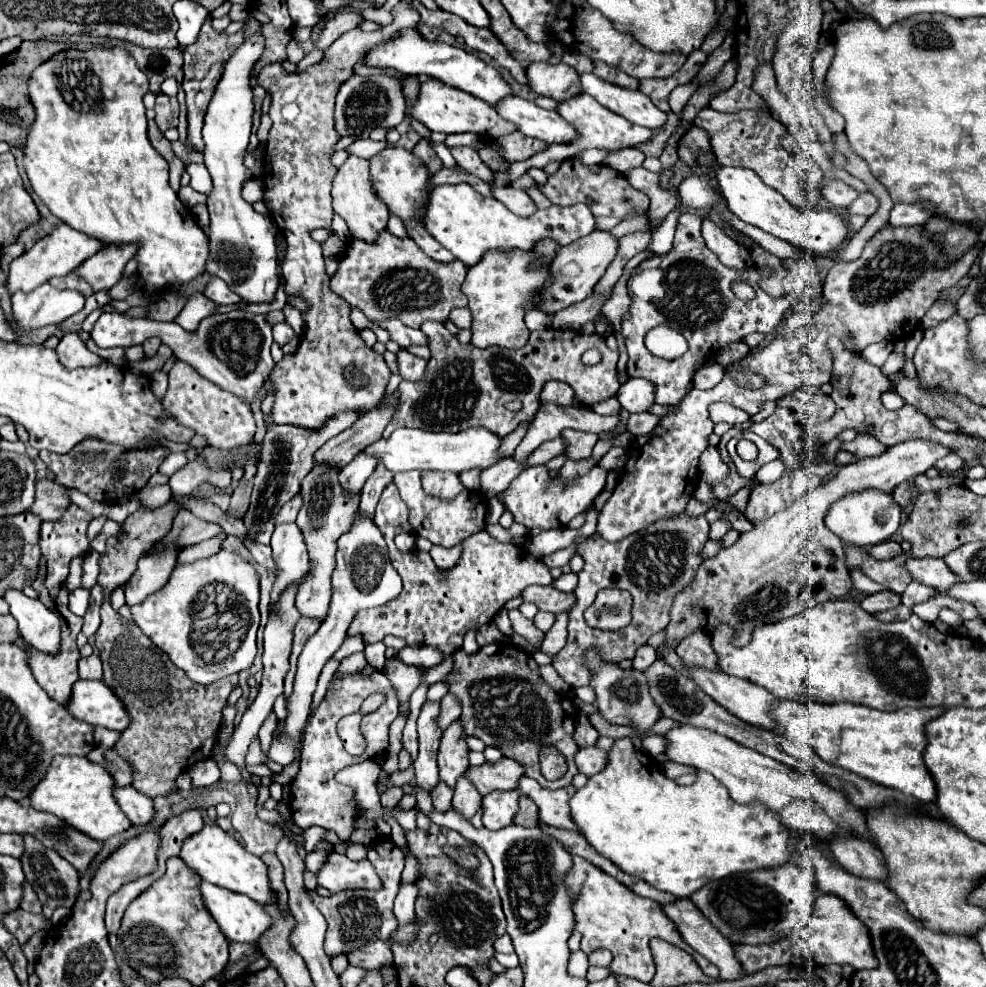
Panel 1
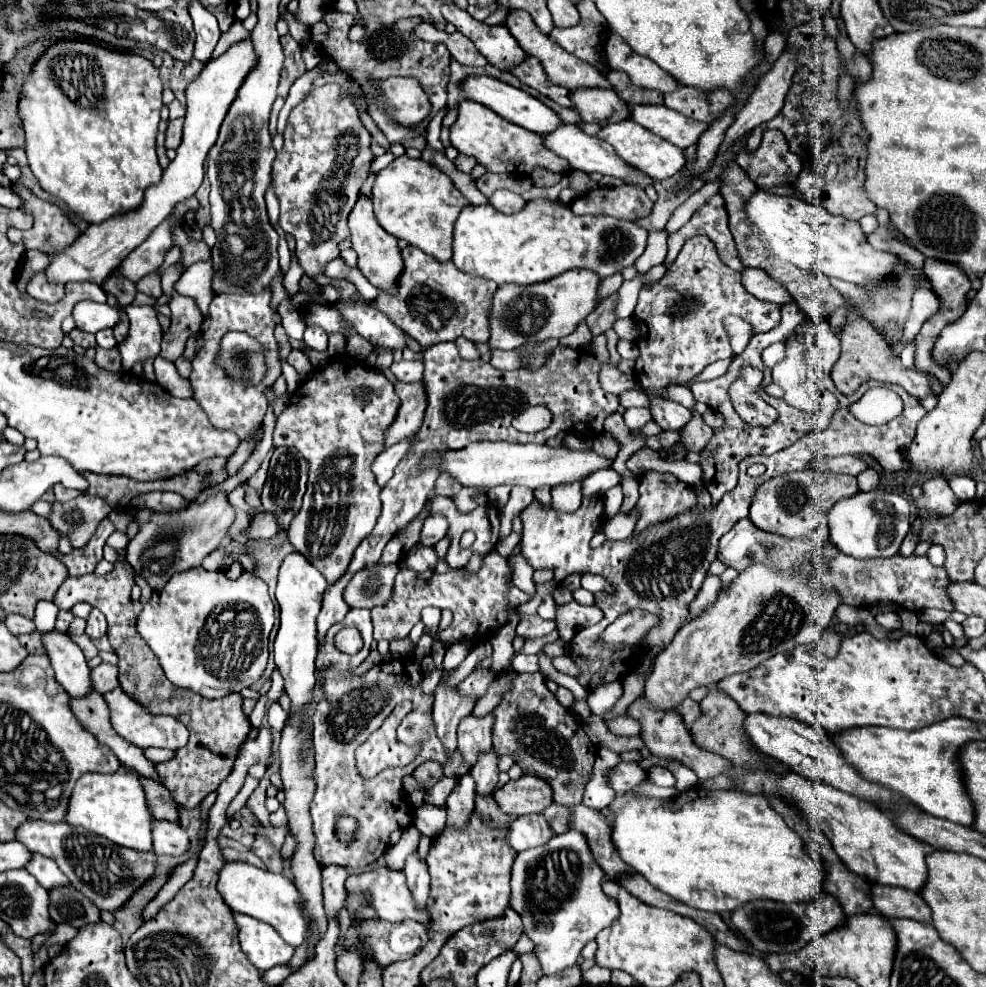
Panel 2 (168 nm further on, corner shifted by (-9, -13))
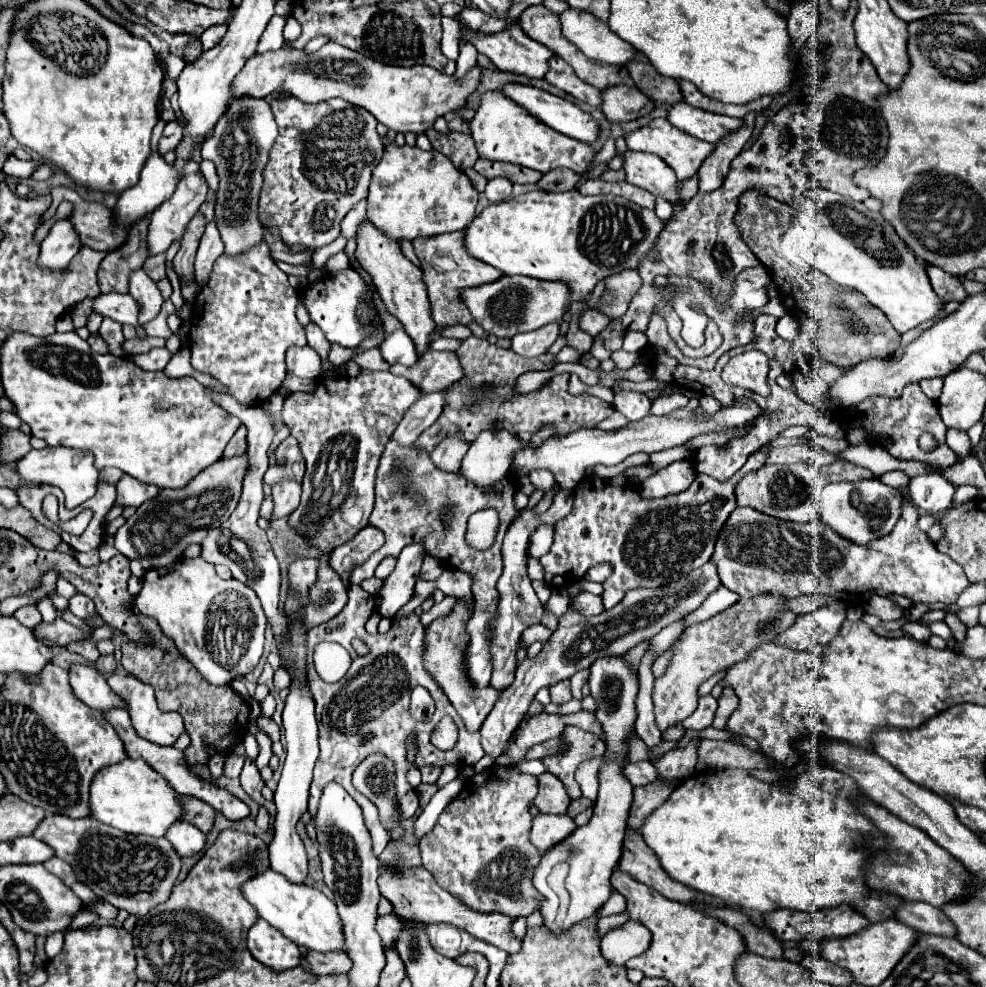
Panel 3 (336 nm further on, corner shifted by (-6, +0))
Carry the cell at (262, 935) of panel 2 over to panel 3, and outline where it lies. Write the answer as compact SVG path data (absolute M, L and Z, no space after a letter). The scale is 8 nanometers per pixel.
M261 918L247 932L247 948L255 960L273 970L287 970L301 964L297 944Z

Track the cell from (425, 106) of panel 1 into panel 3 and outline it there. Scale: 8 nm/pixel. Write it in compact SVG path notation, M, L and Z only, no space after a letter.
M497 90L481 94L479 110L469 120L469 132L475 140L481 160L513 162L539 172L549 172L553 168L569 168L577 174L583 174L595 156L595 150L589 144L577 142L569 136L559 134L557 130L551 130Z

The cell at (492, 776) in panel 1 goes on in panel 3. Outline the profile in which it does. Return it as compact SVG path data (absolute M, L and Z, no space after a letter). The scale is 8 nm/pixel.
M543 772L537 776L539 782L539 792L537 798L533 800L533 806L539 812L549 812L549 814L565 814L565 808L569 806L569 796L561 784L551 772Z

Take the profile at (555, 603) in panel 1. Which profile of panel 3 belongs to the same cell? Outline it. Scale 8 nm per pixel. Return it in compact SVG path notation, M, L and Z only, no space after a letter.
M579 592L573 600L571 600L571 608L583 616L595 616L603 612L603 604L601 604L601 596L595 594L587 594L587 592Z

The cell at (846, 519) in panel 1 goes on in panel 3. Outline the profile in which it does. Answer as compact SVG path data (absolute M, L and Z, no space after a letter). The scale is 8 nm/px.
M879 478L827 484L819 494L821 520L831 526L839 536L861 546L869 544L875 538L883 538L893 530L893 526L901 518L901 504L903 492L883 484Z

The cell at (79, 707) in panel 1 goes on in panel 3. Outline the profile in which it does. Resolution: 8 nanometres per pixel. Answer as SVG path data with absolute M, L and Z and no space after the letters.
M111 674L107 678L107 684L111 686L111 690L125 702L125 710L129 712L129 718L131 718L131 724L135 728L135 732L149 740L149 742L155 742L159 746L173 746L173 742L185 732L183 728L183 718L177 714L177 712L161 712L157 708L157 702L155 702L155 696L153 696L153 688L141 680L135 680L135 676L127 674Z

